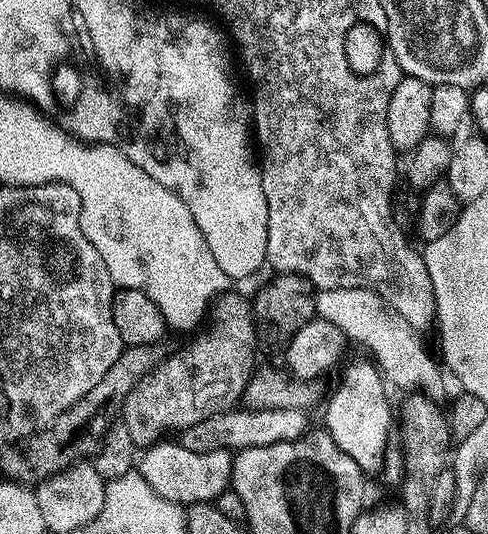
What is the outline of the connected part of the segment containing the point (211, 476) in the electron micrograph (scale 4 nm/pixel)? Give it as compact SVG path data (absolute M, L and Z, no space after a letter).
M159 442L149 445L146 452L141 453L136 470L164 498L173 504L189 506L199 502L212 502L221 492L227 491L230 484L230 466L232 456L229 451L215 450L213 452L193 452L180 442Z

